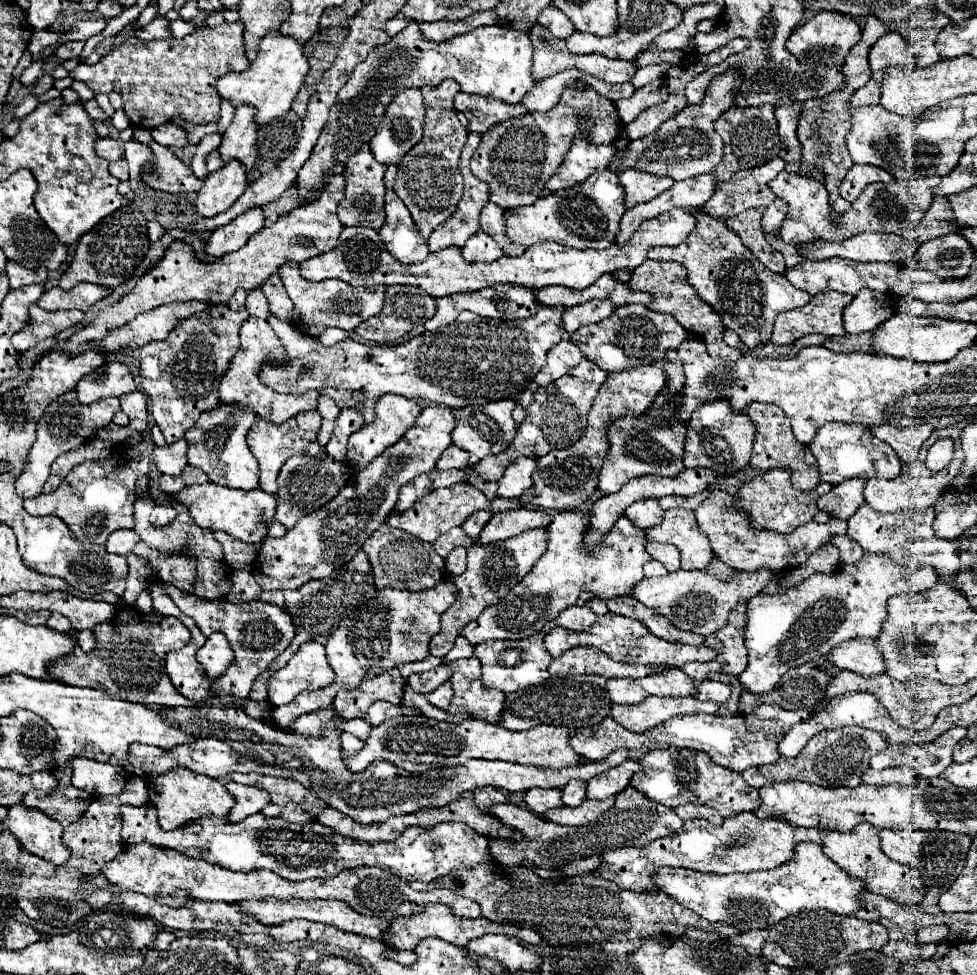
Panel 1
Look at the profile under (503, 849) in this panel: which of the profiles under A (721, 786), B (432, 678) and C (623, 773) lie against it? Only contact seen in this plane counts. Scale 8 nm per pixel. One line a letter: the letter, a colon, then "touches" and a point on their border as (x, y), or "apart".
A: touches (650, 798)
B: apart
C: touches (621, 791)

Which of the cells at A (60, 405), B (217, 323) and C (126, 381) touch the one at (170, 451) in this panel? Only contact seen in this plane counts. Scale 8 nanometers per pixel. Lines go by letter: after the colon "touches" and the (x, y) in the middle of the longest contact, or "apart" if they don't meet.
A: apart
B: touches (176, 440)
C: apart

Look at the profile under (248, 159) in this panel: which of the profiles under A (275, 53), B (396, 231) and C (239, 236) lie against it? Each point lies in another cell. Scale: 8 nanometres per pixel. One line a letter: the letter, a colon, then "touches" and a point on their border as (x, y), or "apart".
A: touches (254, 112)
B: apart
C: apart

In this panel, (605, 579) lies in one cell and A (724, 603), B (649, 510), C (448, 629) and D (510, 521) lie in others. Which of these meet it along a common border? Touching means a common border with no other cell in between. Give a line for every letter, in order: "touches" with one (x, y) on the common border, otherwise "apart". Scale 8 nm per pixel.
A: touches (635, 584)
B: touches (633, 522)
C: touches (513, 585)
D: touches (551, 520)

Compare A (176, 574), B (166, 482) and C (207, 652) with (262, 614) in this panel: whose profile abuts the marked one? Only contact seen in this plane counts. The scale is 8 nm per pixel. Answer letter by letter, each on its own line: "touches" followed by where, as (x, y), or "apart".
A: touches (178, 588)
B: apart
C: touches (231, 648)

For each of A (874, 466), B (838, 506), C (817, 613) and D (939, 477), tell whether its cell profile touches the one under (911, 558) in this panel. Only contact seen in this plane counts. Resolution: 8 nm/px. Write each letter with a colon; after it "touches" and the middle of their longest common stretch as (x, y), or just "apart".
A: apart
B: touches (855, 511)
C: touches (904, 566)
D: touches (880, 510)

